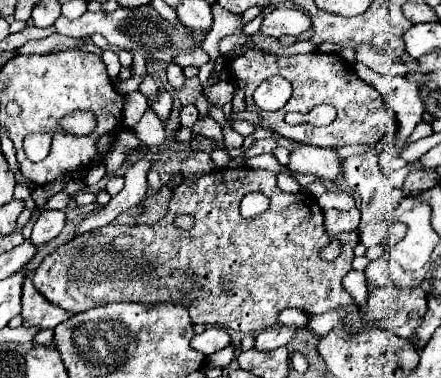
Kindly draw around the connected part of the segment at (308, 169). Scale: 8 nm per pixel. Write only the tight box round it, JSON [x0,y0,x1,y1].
[288,145,342,181]

